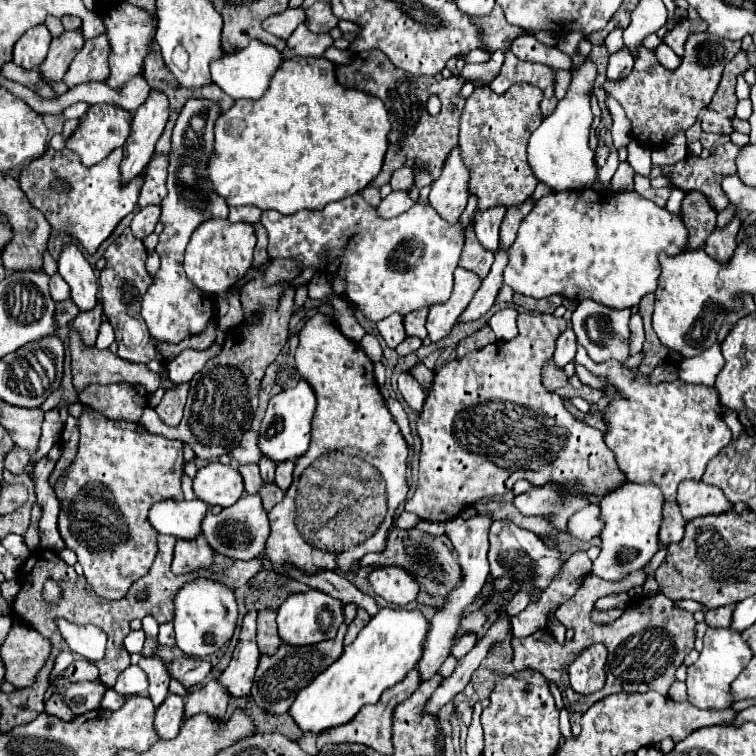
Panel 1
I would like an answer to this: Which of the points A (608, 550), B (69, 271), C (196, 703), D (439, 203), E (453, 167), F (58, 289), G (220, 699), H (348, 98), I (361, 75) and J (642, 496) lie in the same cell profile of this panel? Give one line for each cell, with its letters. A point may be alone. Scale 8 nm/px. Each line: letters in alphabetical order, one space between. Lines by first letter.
A J
B
C G
D E
F
H
I

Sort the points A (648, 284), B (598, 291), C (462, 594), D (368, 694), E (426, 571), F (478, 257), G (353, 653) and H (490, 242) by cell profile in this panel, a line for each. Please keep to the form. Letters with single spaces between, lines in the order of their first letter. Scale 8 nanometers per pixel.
A B
C
D G
E
F
H

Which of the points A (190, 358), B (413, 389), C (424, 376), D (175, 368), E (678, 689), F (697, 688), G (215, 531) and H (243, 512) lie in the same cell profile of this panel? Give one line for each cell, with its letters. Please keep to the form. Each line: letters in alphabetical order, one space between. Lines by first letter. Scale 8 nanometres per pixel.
A D
B
C
E
F
G H

